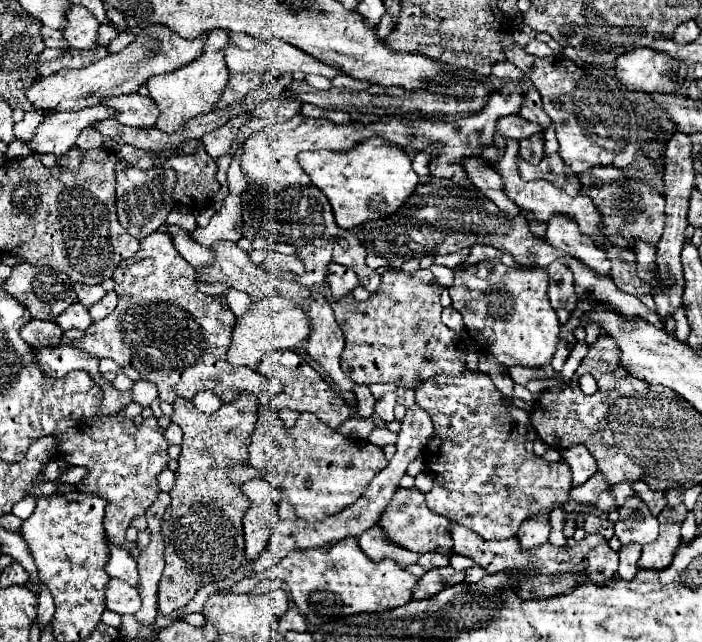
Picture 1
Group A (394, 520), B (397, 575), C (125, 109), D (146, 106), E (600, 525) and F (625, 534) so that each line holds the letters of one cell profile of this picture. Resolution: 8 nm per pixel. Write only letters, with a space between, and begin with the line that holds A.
A
B
C D
E
F

